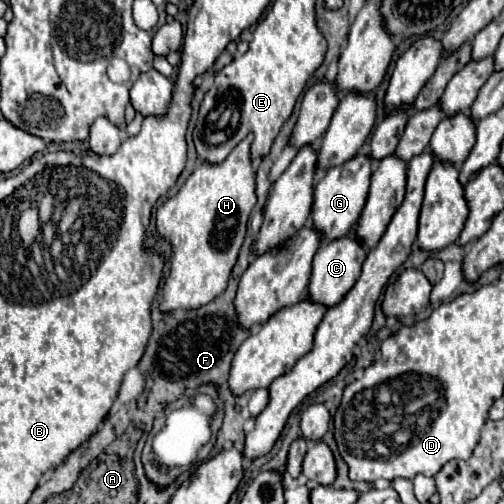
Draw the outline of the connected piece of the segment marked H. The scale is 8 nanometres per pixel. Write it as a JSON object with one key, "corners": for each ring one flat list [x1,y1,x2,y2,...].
{"corners":[[252,134,244,138,222,164,210,166,202,162,190,174,180,192,156,210,156,234,172,246,170,274,164,282,160,302,160,310,164,314,202,308,224,292,246,238,250,210,256,204,250,144]]}

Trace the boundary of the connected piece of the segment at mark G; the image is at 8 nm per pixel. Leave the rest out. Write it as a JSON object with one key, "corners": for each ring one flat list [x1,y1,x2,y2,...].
{"corners":[[358,152,352,160,336,166,336,168,328,168,324,178,318,180,318,184,314,188,312,222,324,234,324,238,340,238,356,226,356,222,364,210,366,198,368,198,372,168,374,168,374,160,366,152]]}

